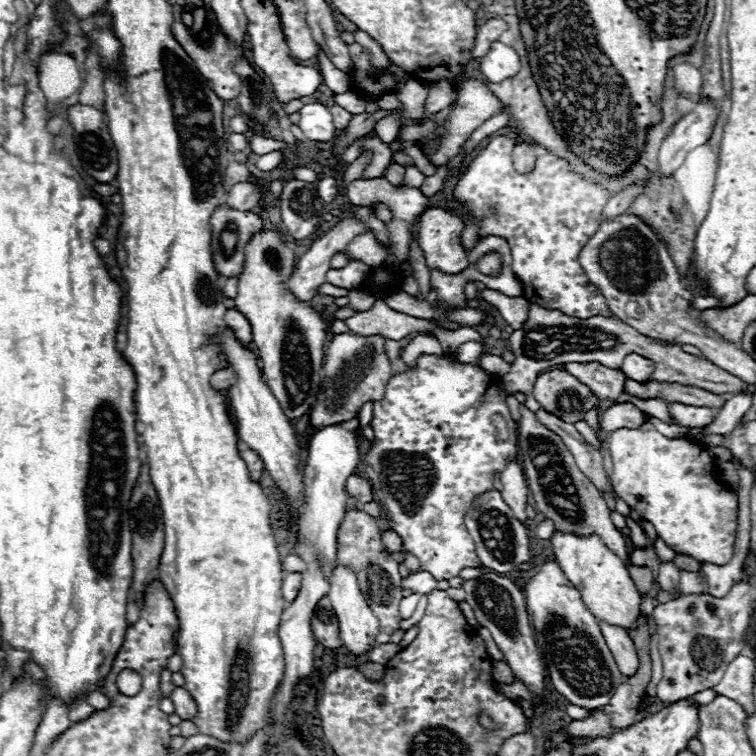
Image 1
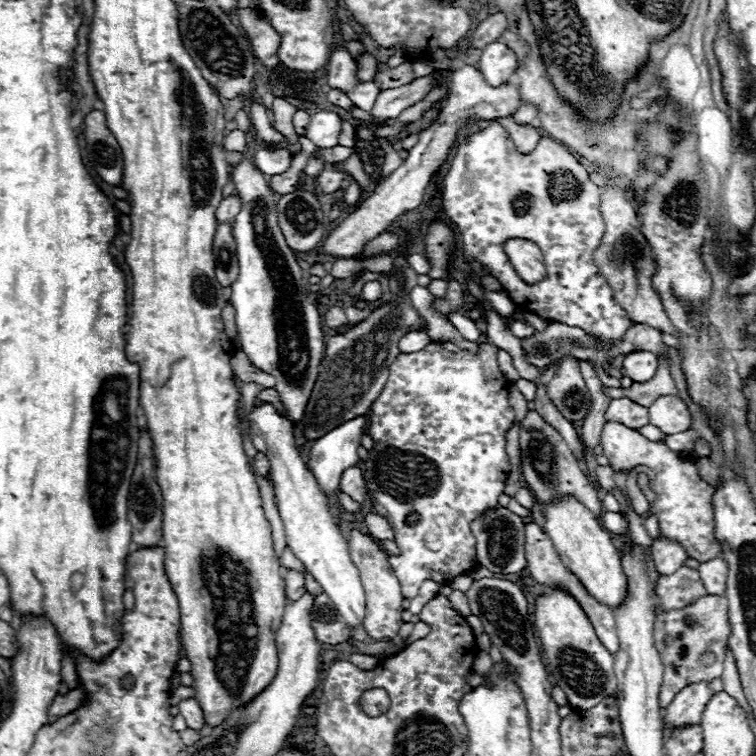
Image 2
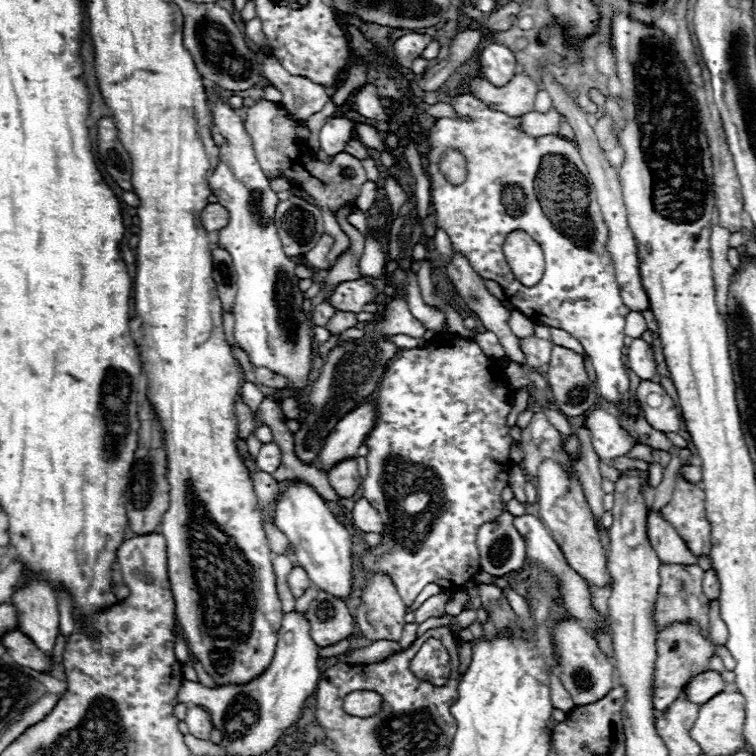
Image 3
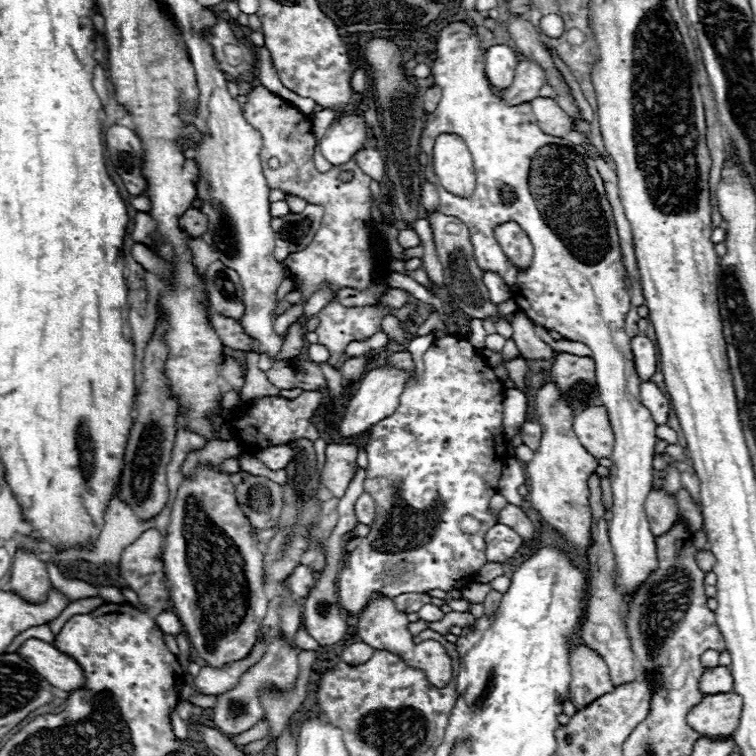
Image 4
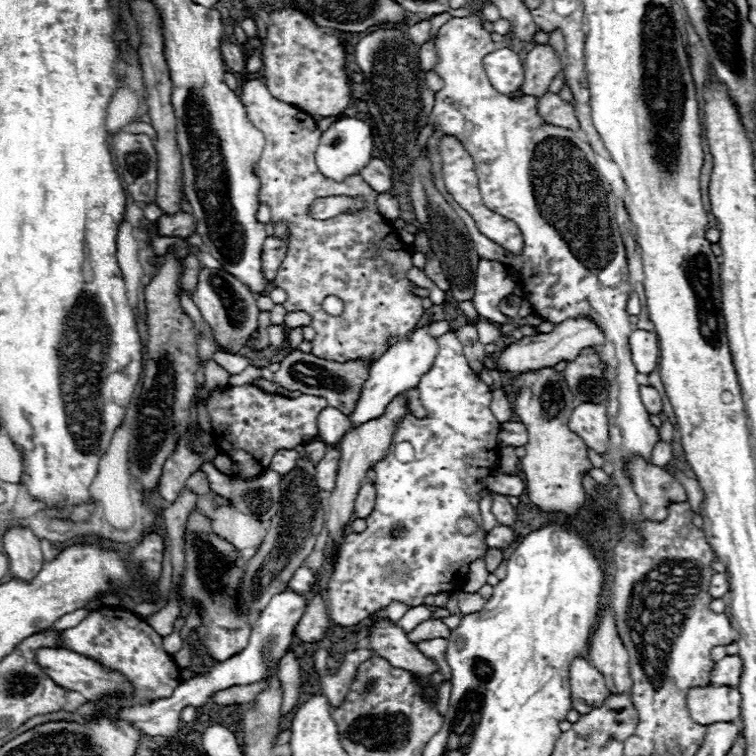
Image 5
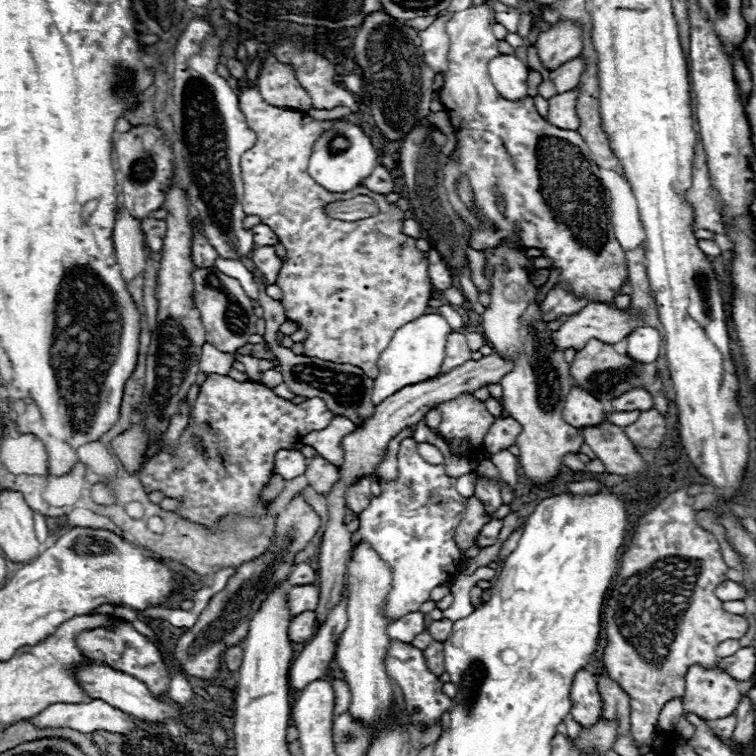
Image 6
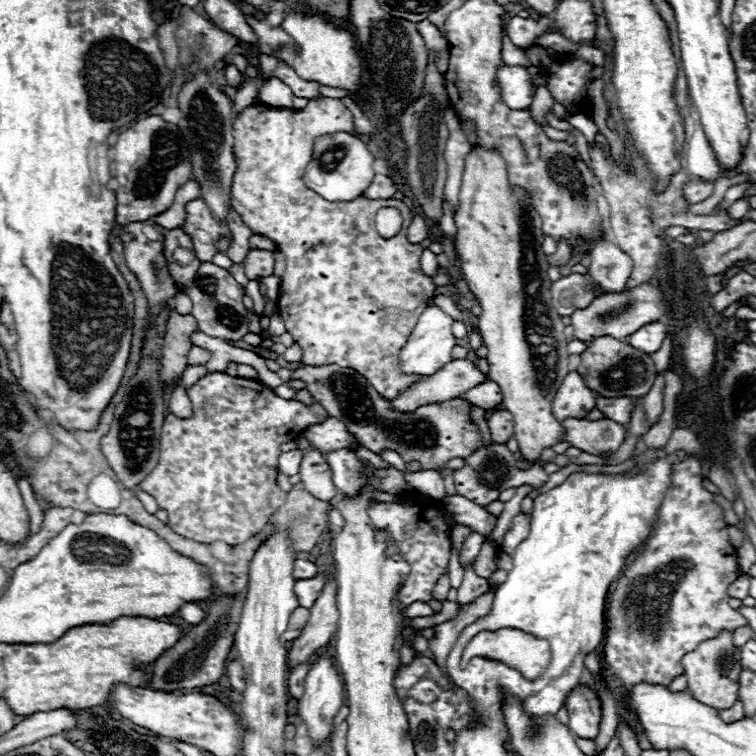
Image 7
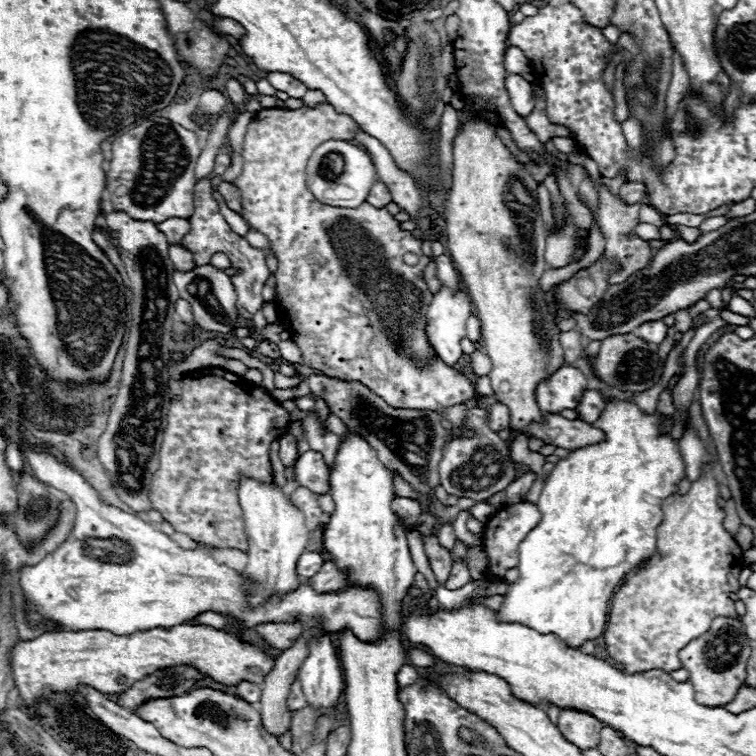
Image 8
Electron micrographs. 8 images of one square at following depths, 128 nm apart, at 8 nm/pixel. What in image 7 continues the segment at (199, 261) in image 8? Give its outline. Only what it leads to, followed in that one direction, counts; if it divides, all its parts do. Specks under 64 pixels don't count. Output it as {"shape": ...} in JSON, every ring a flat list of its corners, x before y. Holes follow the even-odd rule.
{"shape":[[198,198,198,200,192,200,186,204,184,232,192,238,194,254,198,256,198,260,212,262,212,258,217,252,214,242,222,234,228,234,228,228,222,226,218,220,214,220,210,210,206,208,204,200],[252,250,246,256,244,266,246,266,246,276,250,280,266,278,266,276,274,274,274,256,268,250]]}

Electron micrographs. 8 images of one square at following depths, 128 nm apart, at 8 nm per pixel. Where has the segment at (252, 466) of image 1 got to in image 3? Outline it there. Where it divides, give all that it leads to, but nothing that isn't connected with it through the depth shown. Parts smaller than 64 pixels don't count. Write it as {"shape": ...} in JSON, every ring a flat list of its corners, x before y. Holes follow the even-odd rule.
{"shape":[[270,442,270,444,262,444,262,448,260,448,258,456,256,456,256,464,258,464,258,468,260,468,262,472,272,474,272,472,278,470,280,462,282,462,282,452,280,452,280,448,278,448,274,442]]}

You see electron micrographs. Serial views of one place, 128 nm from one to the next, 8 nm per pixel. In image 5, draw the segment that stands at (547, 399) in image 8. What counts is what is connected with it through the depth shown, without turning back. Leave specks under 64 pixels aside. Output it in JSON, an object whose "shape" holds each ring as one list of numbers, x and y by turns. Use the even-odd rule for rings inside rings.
{"shape":[[580,404,574,408,570,422,570,430,582,438,582,442,598,454,606,454,608,450,608,416,606,406,602,404]]}

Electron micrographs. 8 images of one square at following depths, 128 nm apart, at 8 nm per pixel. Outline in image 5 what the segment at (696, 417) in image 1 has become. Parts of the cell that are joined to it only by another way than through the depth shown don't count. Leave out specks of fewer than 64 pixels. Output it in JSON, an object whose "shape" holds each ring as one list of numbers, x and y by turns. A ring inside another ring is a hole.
{"shape":[[640,386,640,398,650,414,662,414,662,398,652,386]]}

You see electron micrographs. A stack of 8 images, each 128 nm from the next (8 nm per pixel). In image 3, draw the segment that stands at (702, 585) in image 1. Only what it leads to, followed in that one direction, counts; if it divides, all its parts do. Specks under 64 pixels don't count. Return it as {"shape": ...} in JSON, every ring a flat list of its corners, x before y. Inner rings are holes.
{"shape":[[662,564,660,566,660,590,658,600,654,608,654,620,658,630,672,622,684,622,684,620,696,620,702,628,702,634,708,636,708,606,710,600,702,592,702,576,704,570,696,564,684,566,684,564]]}

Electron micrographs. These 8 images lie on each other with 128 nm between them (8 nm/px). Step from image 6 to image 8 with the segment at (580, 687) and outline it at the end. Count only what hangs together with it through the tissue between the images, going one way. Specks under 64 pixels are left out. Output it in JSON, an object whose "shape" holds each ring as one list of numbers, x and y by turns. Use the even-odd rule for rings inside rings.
{"shape":[[566,708,560,712,558,718,558,728,564,734,564,738,572,744,576,744,580,750,586,748,596,748,598,740,600,740,600,730,606,724,602,724,598,718,586,714,586,712,578,712,572,708]]}

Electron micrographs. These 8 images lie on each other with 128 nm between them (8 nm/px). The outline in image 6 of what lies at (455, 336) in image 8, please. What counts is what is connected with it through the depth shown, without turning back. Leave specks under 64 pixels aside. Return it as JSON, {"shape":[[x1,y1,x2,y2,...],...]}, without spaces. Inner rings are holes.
{"shape":[[424,314,418,320,402,326,378,360,378,376,374,378,374,388,372,388,374,406,378,406,382,400,386,400,404,386,418,384,422,380,436,376,446,356,446,334,450,330,452,328,440,314]]}

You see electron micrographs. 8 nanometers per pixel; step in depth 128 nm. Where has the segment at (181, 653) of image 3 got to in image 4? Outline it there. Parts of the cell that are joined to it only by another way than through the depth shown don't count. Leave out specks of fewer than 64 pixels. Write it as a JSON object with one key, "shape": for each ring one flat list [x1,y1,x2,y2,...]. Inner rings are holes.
{"shape":[[161,612,156,617,156,623,160,626,160,629,172,636,176,636,183,630,183,626,179,618,172,612]]}

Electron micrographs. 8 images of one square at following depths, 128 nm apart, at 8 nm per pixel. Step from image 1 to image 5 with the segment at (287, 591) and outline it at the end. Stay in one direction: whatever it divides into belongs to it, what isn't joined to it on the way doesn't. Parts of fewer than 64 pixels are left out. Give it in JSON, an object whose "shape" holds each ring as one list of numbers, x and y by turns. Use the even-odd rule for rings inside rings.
{"shape":[[300,566,300,568,294,572,292,580,288,582,288,588,294,590,294,592,306,594,306,592,310,592,310,588,312,588,314,584,316,584,314,572,312,572,310,568,306,568,306,566]]}

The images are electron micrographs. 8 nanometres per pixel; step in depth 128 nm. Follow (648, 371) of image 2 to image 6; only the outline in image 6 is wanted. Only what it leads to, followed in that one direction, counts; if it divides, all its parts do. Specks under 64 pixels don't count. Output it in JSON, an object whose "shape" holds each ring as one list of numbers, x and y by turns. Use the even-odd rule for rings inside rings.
{"shape":[[640,326,632,334,628,334,623,340,614,345,620,349,621,354,626,354,632,360,638,360,640,364,652,364,656,362,662,346,662,336,656,328]]}

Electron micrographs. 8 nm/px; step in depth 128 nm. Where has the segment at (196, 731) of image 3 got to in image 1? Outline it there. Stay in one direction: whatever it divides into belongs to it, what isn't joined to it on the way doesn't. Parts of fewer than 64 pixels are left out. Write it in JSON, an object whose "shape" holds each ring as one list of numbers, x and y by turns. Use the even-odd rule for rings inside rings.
{"shape":[[174,688,174,692,170,694,170,700,174,702,176,714,182,720,192,720,196,716,196,702,184,688]]}

